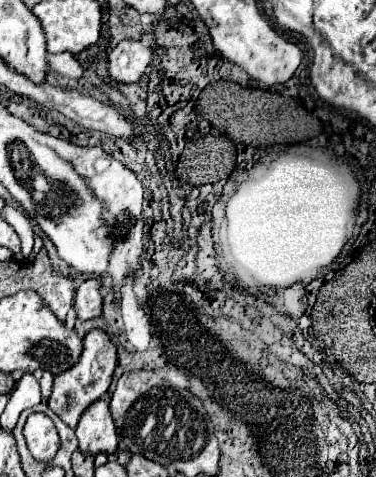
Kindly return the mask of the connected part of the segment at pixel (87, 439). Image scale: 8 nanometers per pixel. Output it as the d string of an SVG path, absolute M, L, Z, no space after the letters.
M98 399L90 409L86 409L76 427L76 437L82 453L114 455L118 451L118 435L106 399Z

